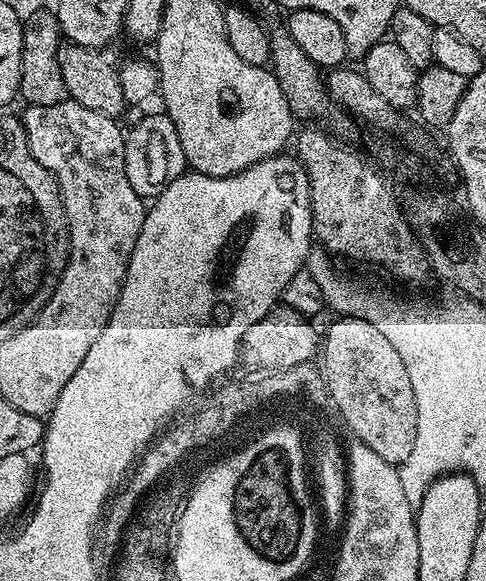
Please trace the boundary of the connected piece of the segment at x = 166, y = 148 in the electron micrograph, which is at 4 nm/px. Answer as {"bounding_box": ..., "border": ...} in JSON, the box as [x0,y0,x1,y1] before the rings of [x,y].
{"bounding_box":[124,114,187,200],"border":[[[148,114],[141,122],[133,124],[132,131],[127,131],[124,140],[124,171],[126,180],[130,180],[130,188],[134,188],[141,198],[155,200],[174,180],[178,180],[178,176],[186,172],[187,166],[182,140],[178,140],[178,128],[174,128],[174,120],[170,120],[168,114]]]}

